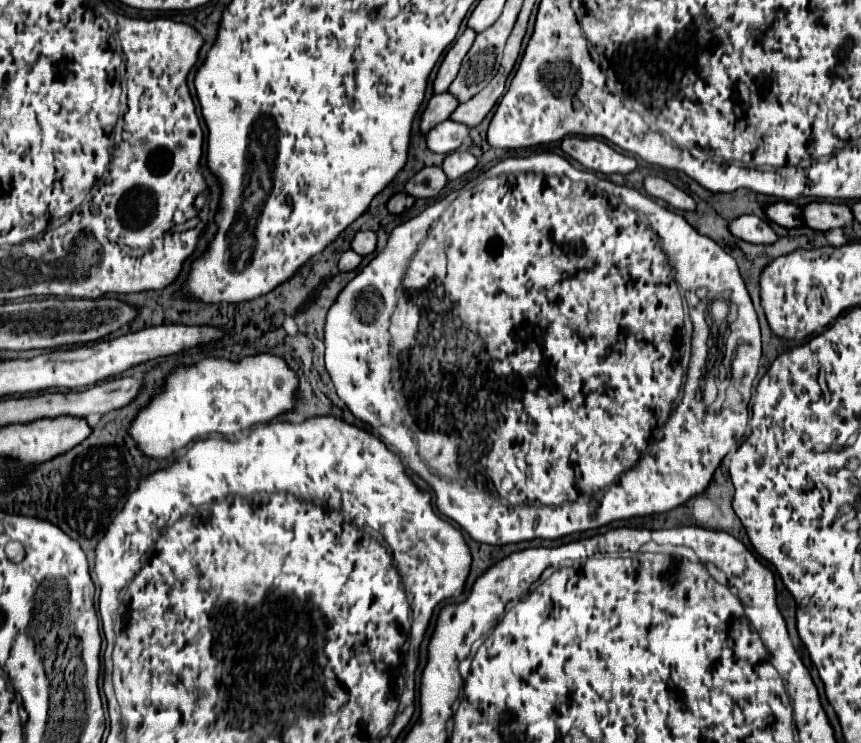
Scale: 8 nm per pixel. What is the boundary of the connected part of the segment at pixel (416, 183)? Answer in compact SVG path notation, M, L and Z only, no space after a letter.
M427 166L405 184L405 192L415 198L433 198L445 188L445 184L447 176L441 166Z

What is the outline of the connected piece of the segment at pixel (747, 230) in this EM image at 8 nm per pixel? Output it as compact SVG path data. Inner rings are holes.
M739 216L737 220L733 220L729 224L731 228L731 234L745 240L745 242L751 242L751 244L775 244L777 242L777 234L775 230L771 228L771 224L759 216Z

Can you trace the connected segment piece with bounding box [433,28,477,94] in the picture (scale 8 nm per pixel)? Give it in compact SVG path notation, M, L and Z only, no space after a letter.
M467 28L467 30L461 34L461 38L453 44L453 48L445 54L445 58L443 58L441 66L439 66L437 78L435 78L435 82L433 82L435 94L437 94L437 92L445 92L445 90L451 86L451 82L455 80L455 76L457 76L457 72L459 72L461 60L465 58L465 54L469 52L469 48L471 48L473 42L475 42L475 36L477 36L477 32L471 30L471 28Z

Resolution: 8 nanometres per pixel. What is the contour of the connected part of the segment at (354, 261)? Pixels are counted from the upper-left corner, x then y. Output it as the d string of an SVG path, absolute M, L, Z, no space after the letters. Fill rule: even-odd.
M347 250L347 252L341 256L341 260L339 260L339 270L341 270L341 272L351 272L351 270L355 270L355 268L361 264L361 260L363 260L363 256L359 256L359 254L353 252L353 250Z

